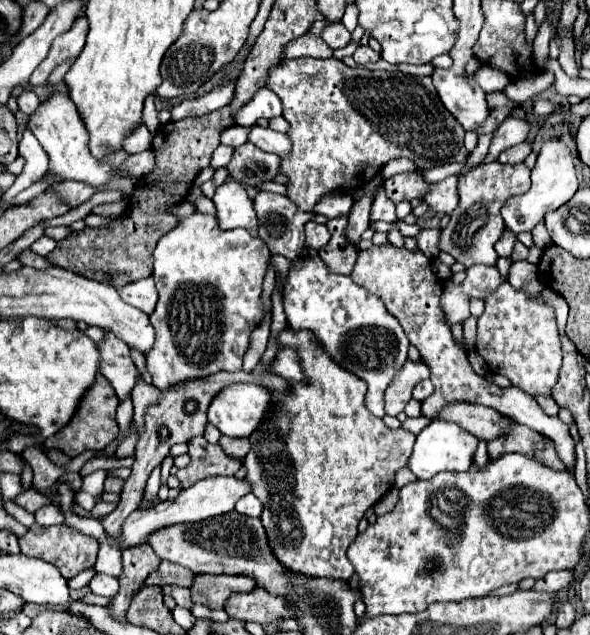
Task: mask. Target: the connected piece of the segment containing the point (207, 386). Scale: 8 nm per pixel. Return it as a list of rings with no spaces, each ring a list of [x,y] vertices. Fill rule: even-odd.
[[[243,370],[239,372],[221,372],[221,374],[213,374],[213,378],[201,378],[201,382],[185,382],[185,386],[177,386],[173,390],[165,390],[165,394],[161,394],[161,390],[157,390],[151,384],[145,384],[143,380],[137,382],[137,386],[133,388],[131,400],[133,400],[133,426],[137,428],[137,450],[135,450],[135,464],[131,466],[131,476],[125,482],[125,488],[121,492],[121,502],[117,504],[117,508],[101,518],[101,524],[105,528],[105,532],[113,538],[121,536],[121,526],[125,522],[125,518],[137,508],[137,500],[143,496],[147,478],[151,474],[151,470],[155,466],[159,466],[163,462],[163,458],[167,456],[169,448],[173,444],[181,444],[181,442],[191,442],[197,436],[203,436],[205,426],[207,426],[207,408],[209,402],[227,386],[235,384],[235,382],[251,382],[251,384],[261,384],[269,390],[275,392],[285,392],[289,390],[289,382],[275,376],[277,382],[269,382],[269,376],[265,374],[263,378],[257,378],[253,374],[247,374]]]

